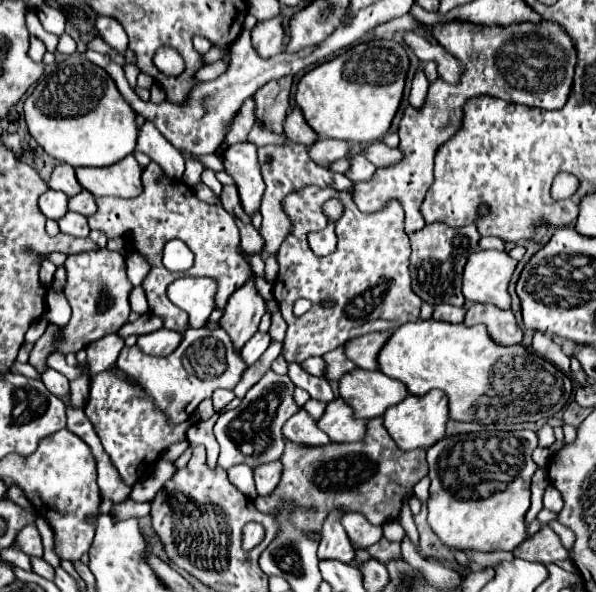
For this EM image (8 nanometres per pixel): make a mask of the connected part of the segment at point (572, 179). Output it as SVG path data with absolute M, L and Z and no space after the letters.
M561 172L554 178L551 196L554 200L571 197L579 186L579 180L572 174Z

